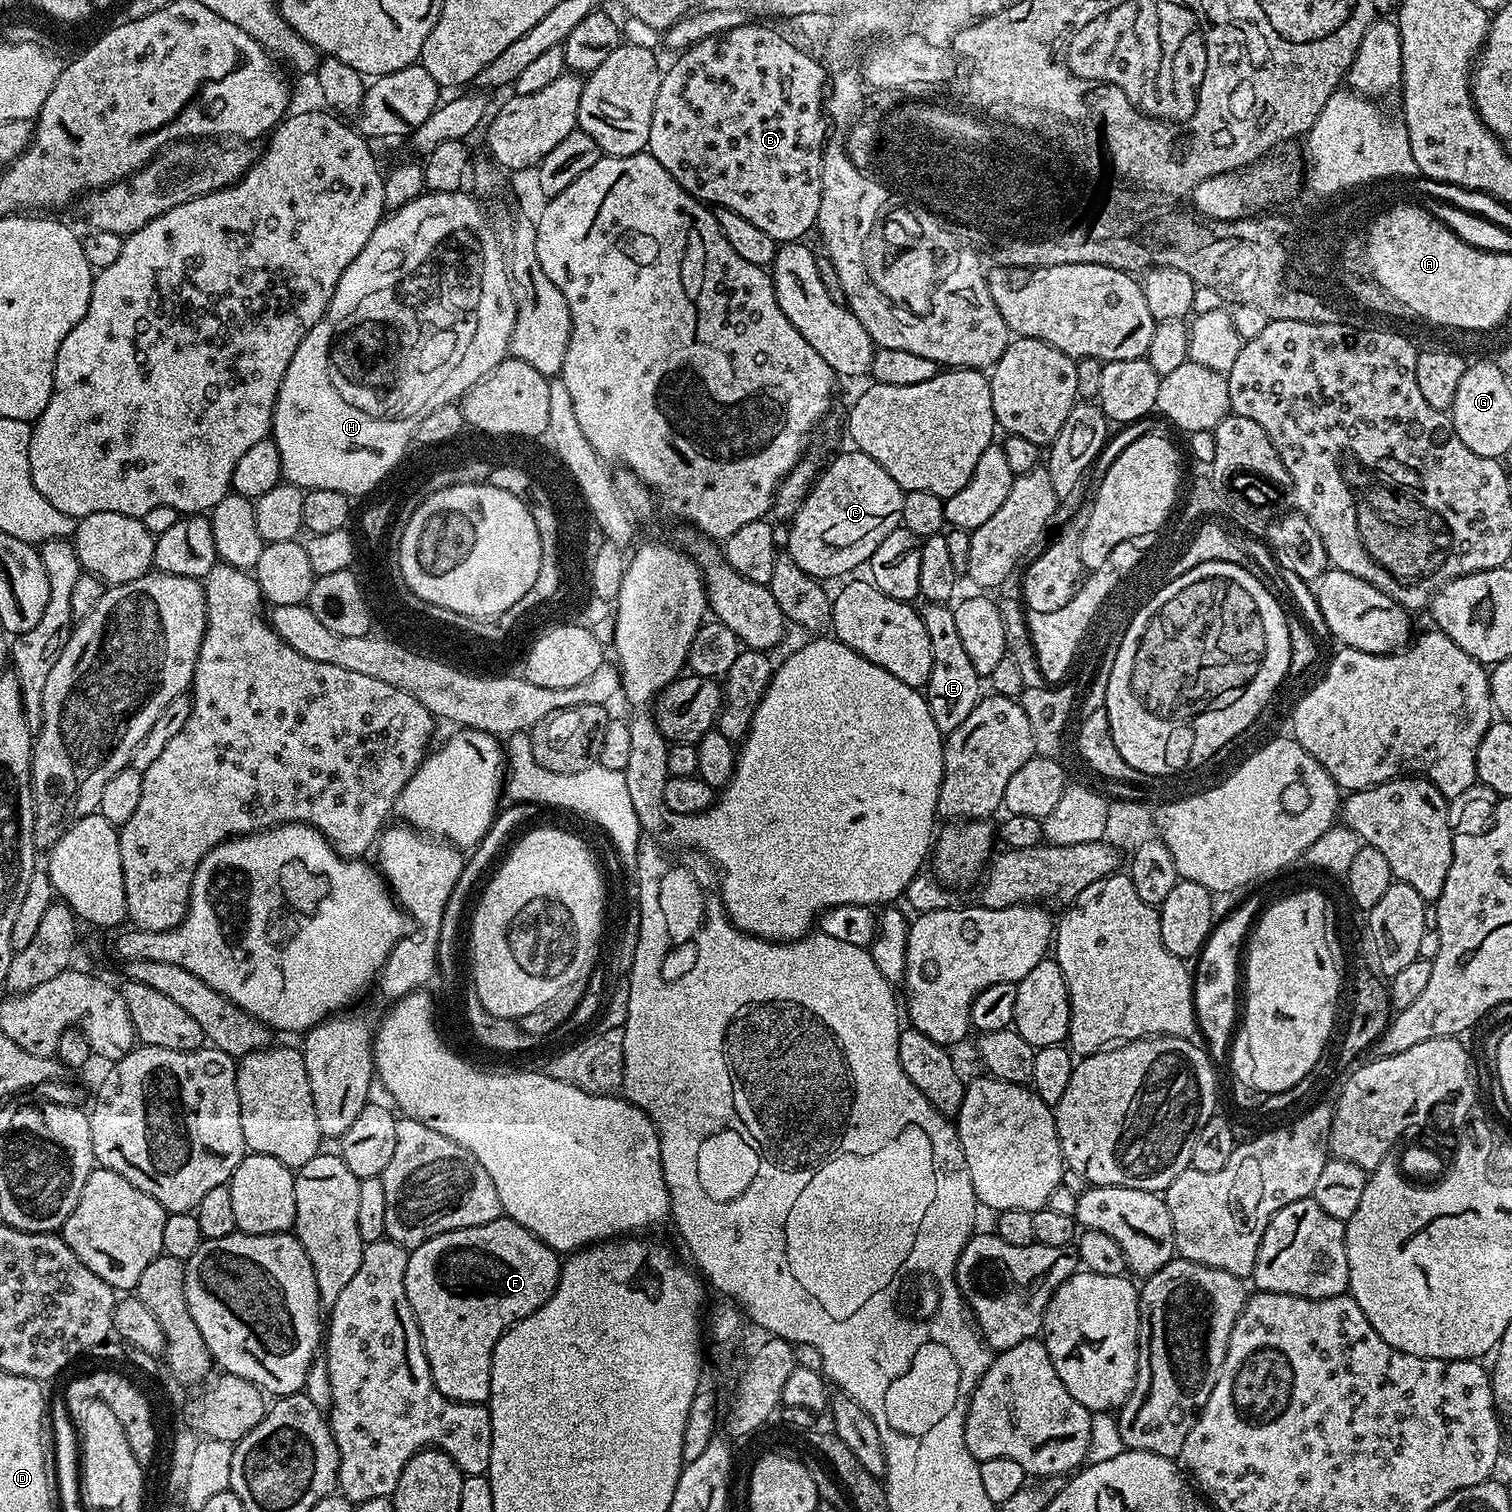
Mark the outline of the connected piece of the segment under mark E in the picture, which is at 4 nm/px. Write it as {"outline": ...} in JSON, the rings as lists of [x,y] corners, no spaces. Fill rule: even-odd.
{"outline":[[[925,603],[922,608],[926,634],[930,634],[930,646],[934,650],[934,666],[926,685],[928,709],[941,734],[953,732],[970,715],[970,710],[982,698],[980,677],[970,663],[970,657],[962,647],[958,626],[954,623],[954,611],[947,603]],[[949,607],[949,608],[948,608]]]}

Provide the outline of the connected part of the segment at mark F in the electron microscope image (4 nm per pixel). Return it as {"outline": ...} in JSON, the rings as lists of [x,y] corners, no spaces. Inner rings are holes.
{"outline":[[[501,1218],[482,1226],[443,1232],[408,1252],[406,1298],[422,1334],[434,1386],[447,1400],[484,1404],[490,1394],[490,1366],[498,1338],[522,1318],[534,1314],[554,1294],[562,1260],[556,1249],[544,1244],[517,1220]]]}

